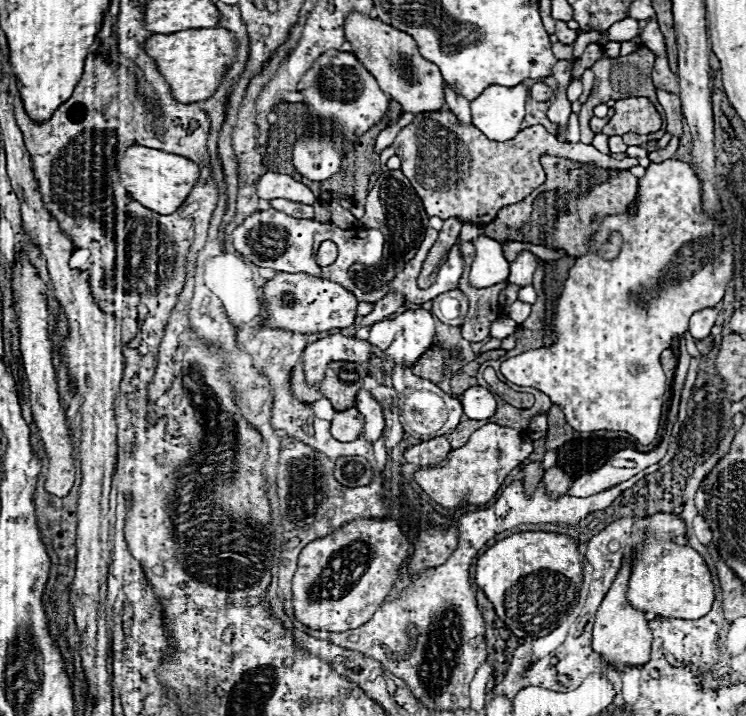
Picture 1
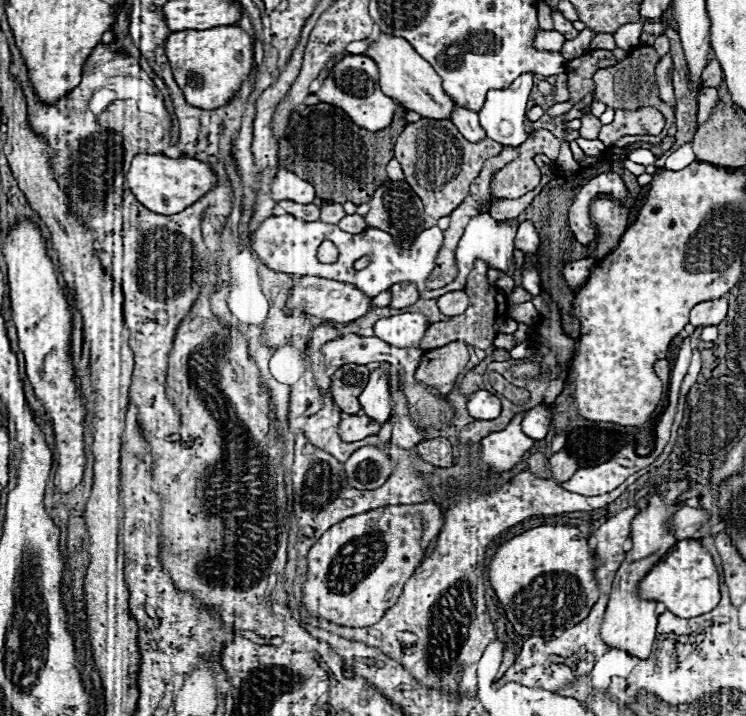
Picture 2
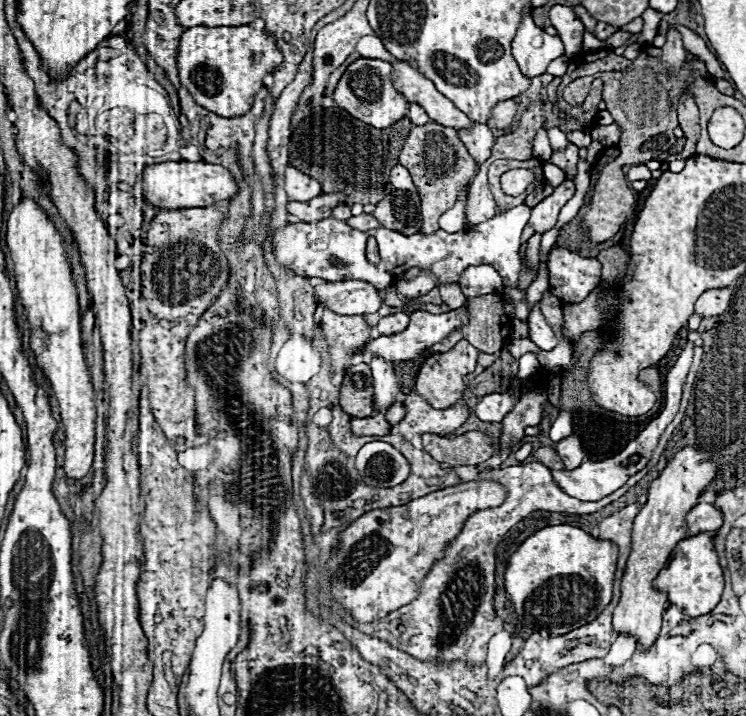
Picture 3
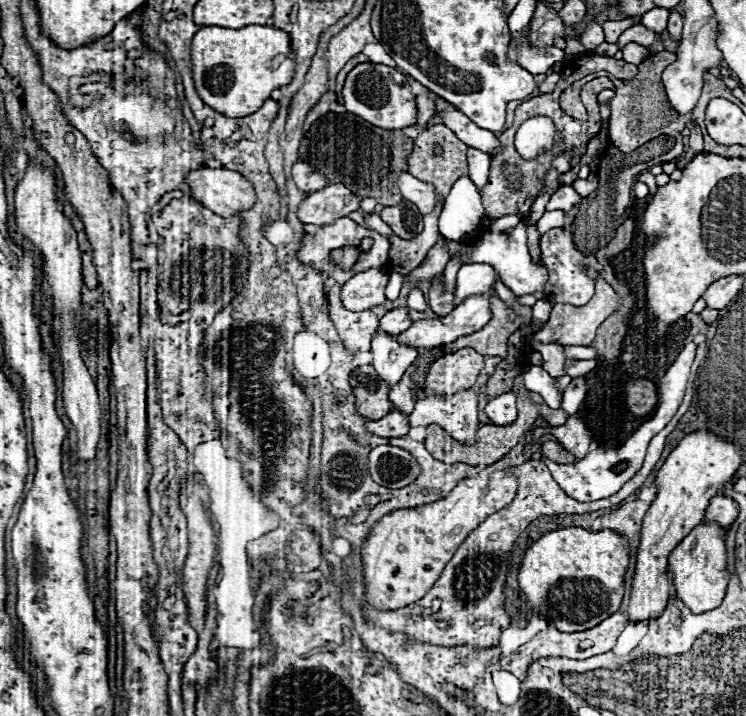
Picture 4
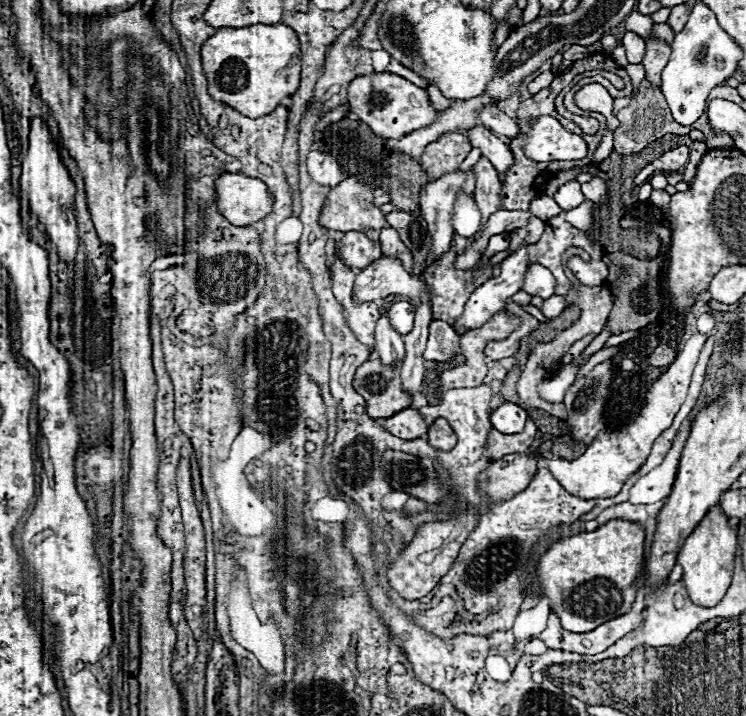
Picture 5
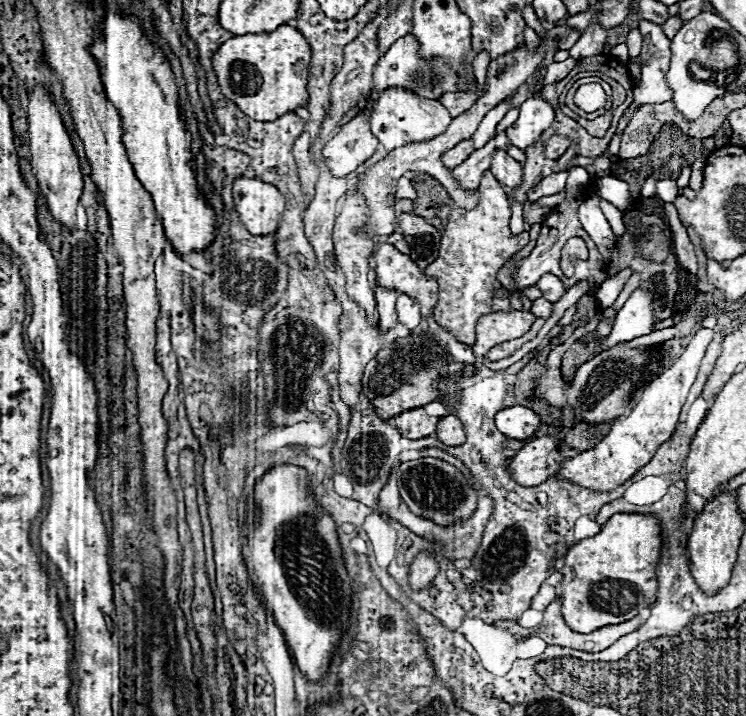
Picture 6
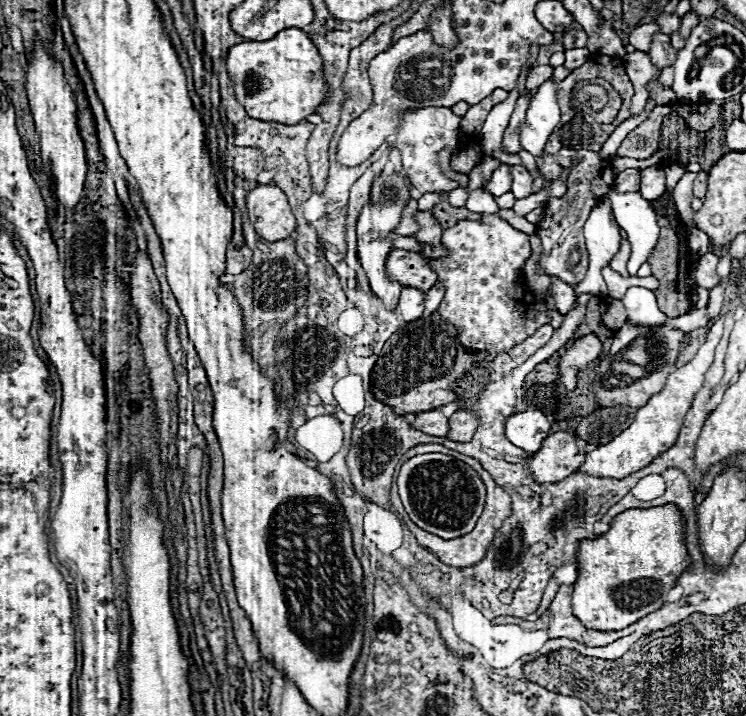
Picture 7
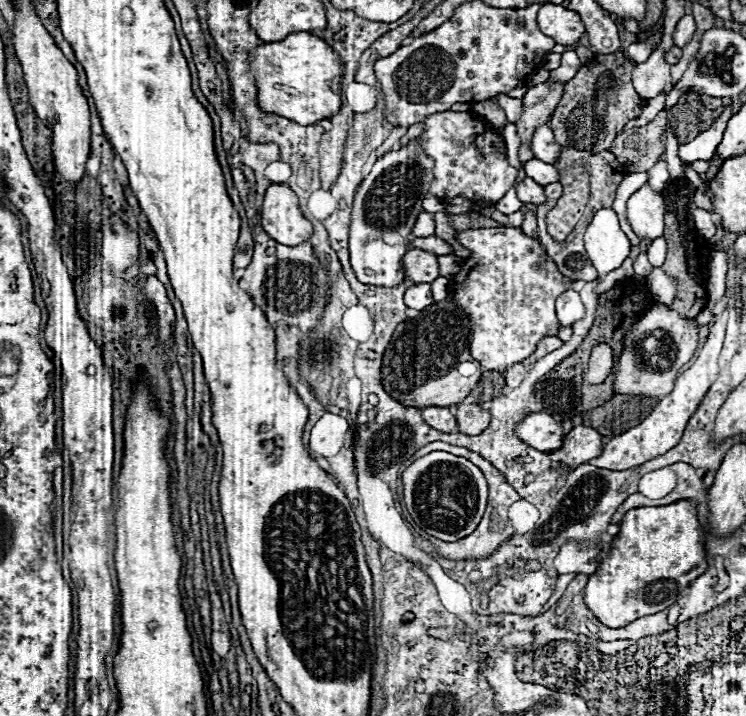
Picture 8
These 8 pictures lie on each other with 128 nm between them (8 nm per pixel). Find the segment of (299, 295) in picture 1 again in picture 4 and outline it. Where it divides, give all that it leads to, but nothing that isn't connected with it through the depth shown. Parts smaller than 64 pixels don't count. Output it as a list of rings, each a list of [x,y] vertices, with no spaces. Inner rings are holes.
[[[370,268],[366,272],[358,272],[348,282],[344,282],[340,298],[344,308],[352,312],[362,312],[364,308],[374,308],[384,302],[384,288],[388,284],[390,272]]]

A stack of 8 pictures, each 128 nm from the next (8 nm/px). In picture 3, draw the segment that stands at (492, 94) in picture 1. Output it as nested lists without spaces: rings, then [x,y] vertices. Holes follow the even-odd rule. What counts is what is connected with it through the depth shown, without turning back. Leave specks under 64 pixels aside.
[[[524,12],[522,22],[520,22],[520,26],[518,26],[518,32],[516,32],[514,40],[512,40],[512,56],[516,58],[522,74],[526,74],[528,78],[534,78],[534,76],[542,76],[552,60],[564,56],[564,44],[562,44],[556,36],[550,36],[550,34],[546,34],[544,30],[540,30],[540,28],[532,22],[530,12]],[[510,98],[510,100],[504,100],[504,102],[494,106],[490,122],[488,122],[490,128],[500,128],[500,130],[510,128],[510,122],[512,122],[512,118],[516,114],[516,108],[518,108],[518,102],[514,102],[514,100],[516,98]],[[543,126],[539,131],[539,139],[533,140],[532,156],[543,164],[548,163],[552,154],[548,134]]]

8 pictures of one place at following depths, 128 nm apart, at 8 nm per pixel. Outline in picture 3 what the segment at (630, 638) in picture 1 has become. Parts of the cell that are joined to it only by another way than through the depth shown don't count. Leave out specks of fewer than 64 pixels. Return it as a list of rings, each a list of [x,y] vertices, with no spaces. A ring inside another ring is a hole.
[[[690,446],[678,450],[660,472],[660,476],[648,488],[648,502],[640,510],[632,530],[632,554],[626,564],[626,572],[620,586],[620,602],[614,610],[614,630],[618,634],[632,634],[642,648],[650,648],[660,632],[660,622],[668,596],[654,586],[658,572],[668,562],[674,546],[688,536],[686,514],[696,506],[704,488],[716,478],[718,462]]]

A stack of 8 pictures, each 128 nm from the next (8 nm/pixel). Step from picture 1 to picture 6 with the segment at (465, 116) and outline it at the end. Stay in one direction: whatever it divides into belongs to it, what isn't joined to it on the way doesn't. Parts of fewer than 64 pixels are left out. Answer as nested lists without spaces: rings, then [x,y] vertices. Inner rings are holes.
[[[486,170],[482,174],[482,182],[480,182],[480,204],[474,210],[462,210],[462,208],[454,208],[448,220],[448,226],[442,234],[442,246],[440,246],[440,254],[438,258],[424,270],[428,276],[434,276],[440,284],[438,288],[438,304],[434,306],[434,320],[446,328],[448,332],[454,334],[456,340],[472,346],[476,342],[476,322],[486,316],[486,314],[494,314],[494,312],[512,312],[514,308],[510,306],[510,300],[506,296],[494,296],[494,292],[502,286],[498,282],[498,270],[512,258],[516,256],[516,252],[520,252],[526,244],[528,244],[528,232],[522,234],[512,234],[510,232],[510,204],[506,200],[506,192],[500,188],[498,180],[492,176],[490,170]]]

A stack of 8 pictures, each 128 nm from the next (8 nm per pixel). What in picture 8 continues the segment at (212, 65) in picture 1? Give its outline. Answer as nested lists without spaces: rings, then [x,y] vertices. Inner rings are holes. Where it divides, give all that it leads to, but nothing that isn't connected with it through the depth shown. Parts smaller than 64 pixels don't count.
[[[294,32],[282,42],[258,46],[252,54],[252,72],[258,88],[256,102],[264,112],[278,114],[302,126],[318,124],[340,112],[344,62],[322,38],[310,32]]]

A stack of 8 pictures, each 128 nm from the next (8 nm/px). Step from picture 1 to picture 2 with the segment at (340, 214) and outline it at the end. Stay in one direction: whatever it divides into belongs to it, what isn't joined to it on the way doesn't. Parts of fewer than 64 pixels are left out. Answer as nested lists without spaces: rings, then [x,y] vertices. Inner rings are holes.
[[[352,214],[352,216],[344,216],[338,226],[344,230],[344,232],[350,232],[350,234],[360,234],[368,228],[364,216],[358,216],[358,214]]]

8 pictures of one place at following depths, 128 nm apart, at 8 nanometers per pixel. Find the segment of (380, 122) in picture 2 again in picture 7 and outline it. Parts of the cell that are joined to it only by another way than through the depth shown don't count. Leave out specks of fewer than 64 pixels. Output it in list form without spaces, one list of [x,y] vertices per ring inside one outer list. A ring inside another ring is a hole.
[[[438,106],[418,108],[418,110],[406,112],[402,118],[402,126],[398,128],[398,132],[394,136],[390,136],[390,146],[400,148],[404,170],[408,172],[410,182],[416,190],[420,190],[420,192],[452,192],[454,188],[460,188],[460,182],[444,176],[444,172],[440,170],[440,164],[438,164],[440,150],[448,148],[450,154],[460,152],[460,148],[464,144],[460,120],[462,118],[458,114],[454,114],[450,108],[438,108]]]

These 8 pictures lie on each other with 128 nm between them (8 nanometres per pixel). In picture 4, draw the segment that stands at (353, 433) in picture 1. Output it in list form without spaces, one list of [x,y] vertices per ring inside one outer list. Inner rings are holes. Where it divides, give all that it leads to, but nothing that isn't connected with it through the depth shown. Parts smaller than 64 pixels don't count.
[[[390,412],[388,416],[384,416],[382,420],[370,420],[366,422],[366,430],[382,436],[382,438],[400,438],[406,436],[410,430],[410,422],[408,422],[408,414],[404,412]]]

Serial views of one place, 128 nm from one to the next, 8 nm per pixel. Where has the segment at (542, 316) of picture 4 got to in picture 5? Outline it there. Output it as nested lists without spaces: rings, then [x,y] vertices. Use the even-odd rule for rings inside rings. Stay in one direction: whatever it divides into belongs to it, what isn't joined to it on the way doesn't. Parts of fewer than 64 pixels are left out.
[[[552,296],[552,298],[544,300],[544,306],[540,310],[544,316],[560,316],[566,310],[566,306],[568,306],[566,296]]]

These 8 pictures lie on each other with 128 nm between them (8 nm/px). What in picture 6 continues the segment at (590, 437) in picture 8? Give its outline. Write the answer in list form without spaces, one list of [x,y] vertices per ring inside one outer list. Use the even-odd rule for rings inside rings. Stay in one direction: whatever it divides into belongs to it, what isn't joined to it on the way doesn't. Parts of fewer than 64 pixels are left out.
[[[544,436],[528,442],[514,458],[508,470],[520,486],[538,486],[558,476],[564,462],[572,456],[572,448],[556,436]]]

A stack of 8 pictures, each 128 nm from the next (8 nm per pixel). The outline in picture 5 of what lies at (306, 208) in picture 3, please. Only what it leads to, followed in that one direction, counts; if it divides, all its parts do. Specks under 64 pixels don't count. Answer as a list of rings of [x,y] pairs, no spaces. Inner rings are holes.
[[[356,176],[346,178],[330,190],[320,224],[336,232],[366,232],[388,226],[380,208],[370,204],[370,186],[356,180]]]

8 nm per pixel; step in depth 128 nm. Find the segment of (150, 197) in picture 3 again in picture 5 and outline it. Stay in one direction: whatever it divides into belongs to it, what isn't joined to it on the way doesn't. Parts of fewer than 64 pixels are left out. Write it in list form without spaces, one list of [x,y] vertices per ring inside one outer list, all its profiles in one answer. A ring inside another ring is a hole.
[[[222,174],[216,182],[218,210],[236,226],[252,226],[272,212],[272,194],[258,178]]]

